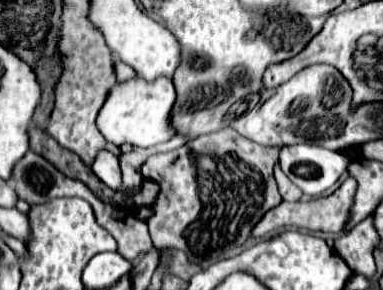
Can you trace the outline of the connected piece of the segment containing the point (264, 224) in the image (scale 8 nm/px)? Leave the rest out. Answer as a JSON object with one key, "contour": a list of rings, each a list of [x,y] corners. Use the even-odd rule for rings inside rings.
{"contour":[[[349,176],[341,185],[336,188],[330,196],[310,200],[310,202],[282,202],[278,208],[272,208],[266,212],[266,216],[258,222],[258,228],[254,230],[254,236],[264,236],[270,230],[282,228],[282,226],[296,226],[296,228],[306,228],[306,230],[322,230],[322,232],[342,232],[346,224],[350,222],[352,216],[352,206],[354,206],[354,196],[356,196],[357,182]]]}

